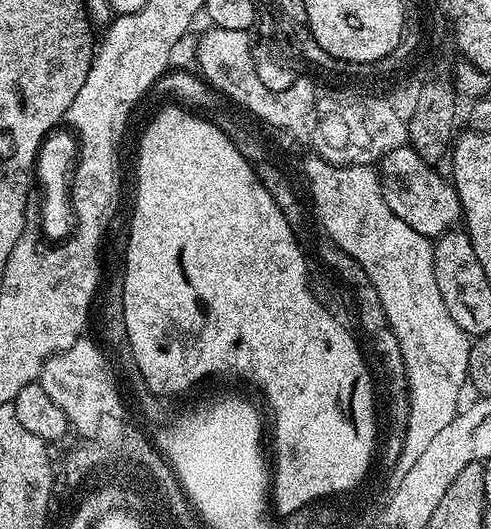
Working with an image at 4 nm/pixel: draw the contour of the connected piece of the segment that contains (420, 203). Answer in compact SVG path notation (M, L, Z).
M408 143L386 152L379 161L381 198L399 219L403 219L403 223L407 223L407 227L411 227L411 231L419 231L419 235L430 239L450 232L463 217L461 200L452 180L445 178L444 181L437 172Z

